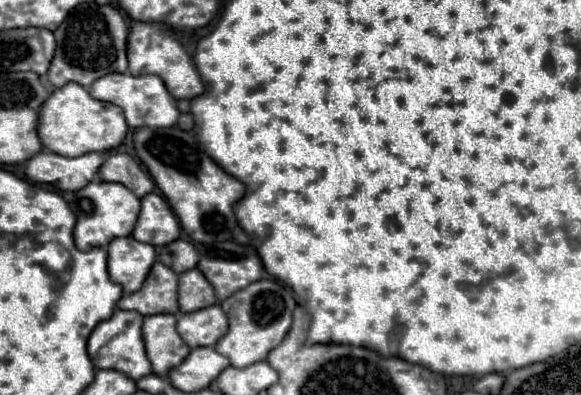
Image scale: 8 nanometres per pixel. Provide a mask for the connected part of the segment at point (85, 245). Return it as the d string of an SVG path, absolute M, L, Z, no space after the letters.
M89 182L89 186L77 190L71 200L71 210L77 216L77 224L73 230L73 238L79 250L91 250L95 246L107 248L113 238L129 236L137 222L137 214L141 208L139 198L125 186L117 182Z

